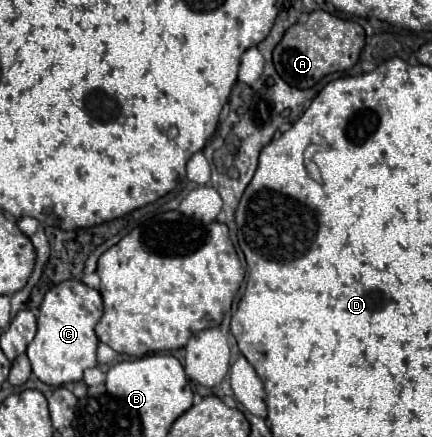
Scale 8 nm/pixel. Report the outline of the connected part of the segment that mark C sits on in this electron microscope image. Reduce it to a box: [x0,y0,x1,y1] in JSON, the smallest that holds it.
[28,280,102,386]

